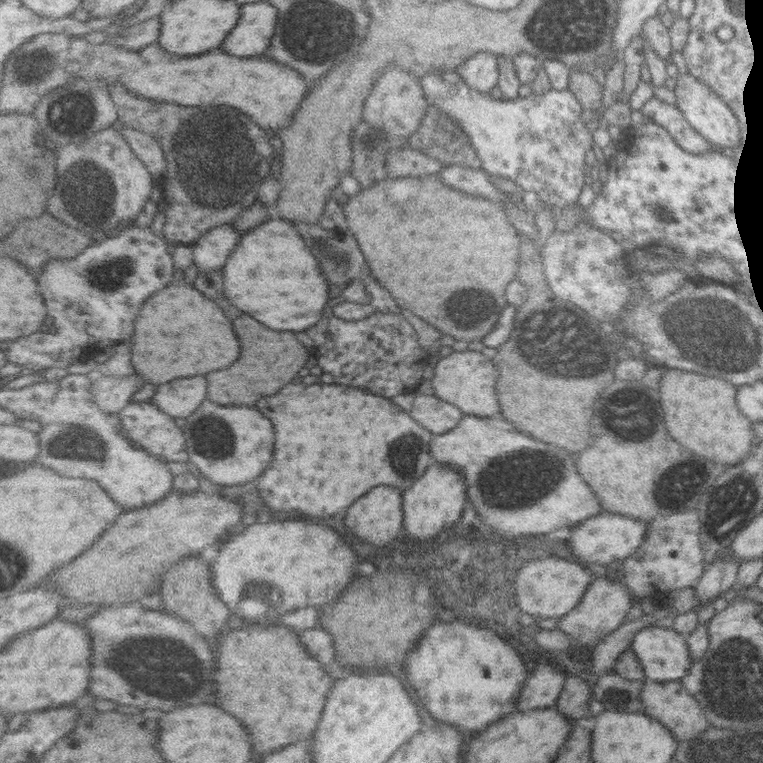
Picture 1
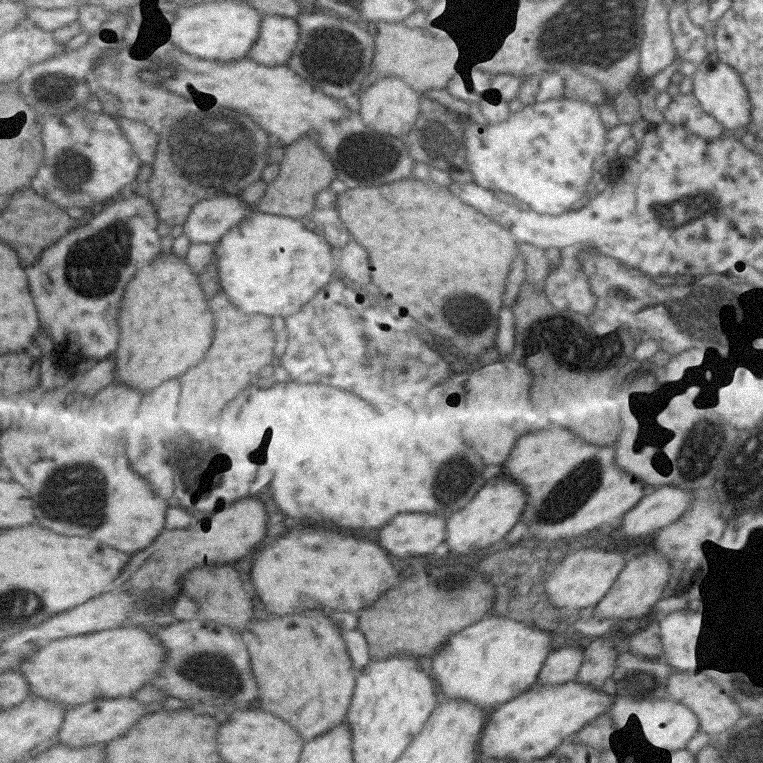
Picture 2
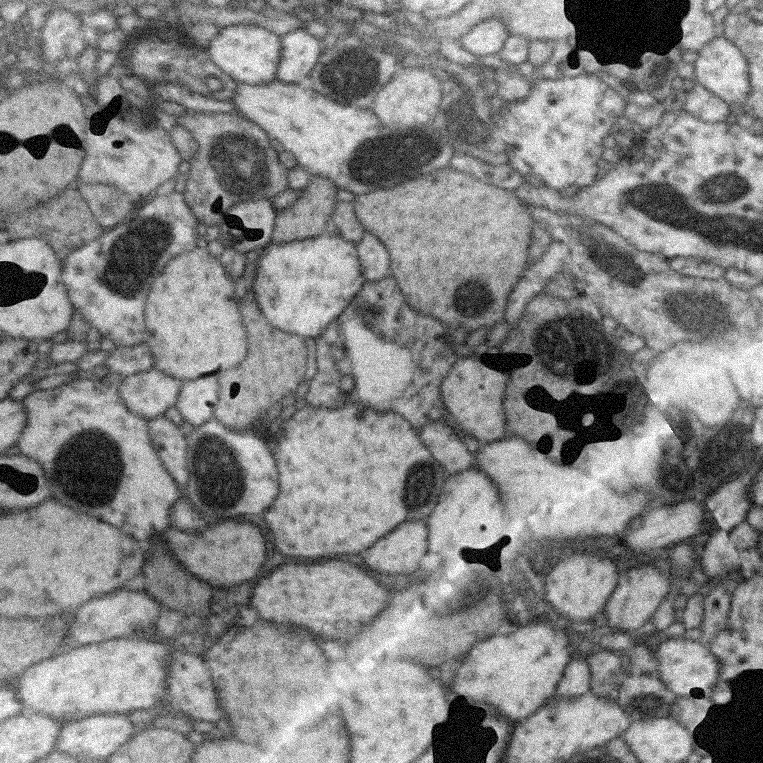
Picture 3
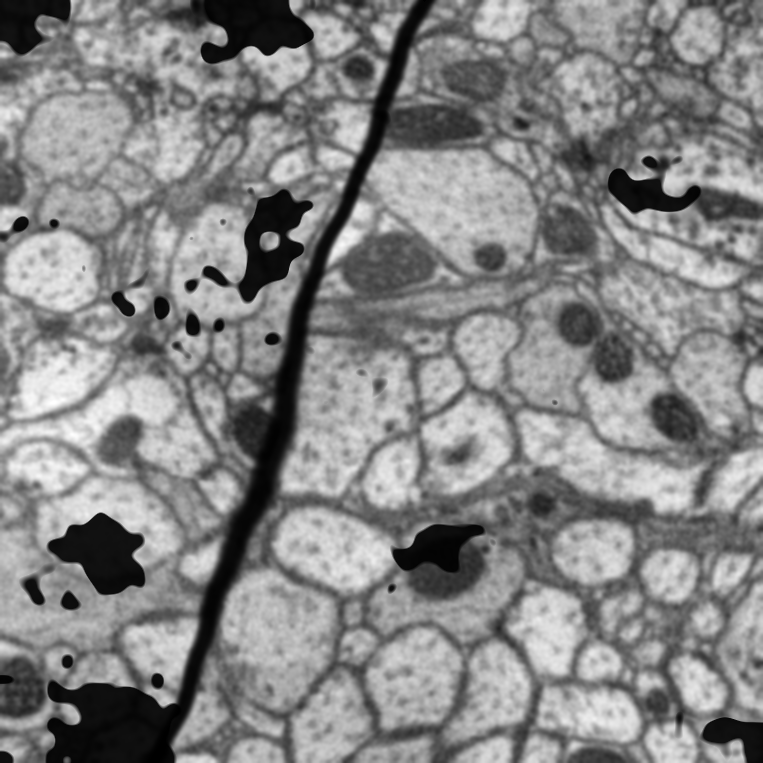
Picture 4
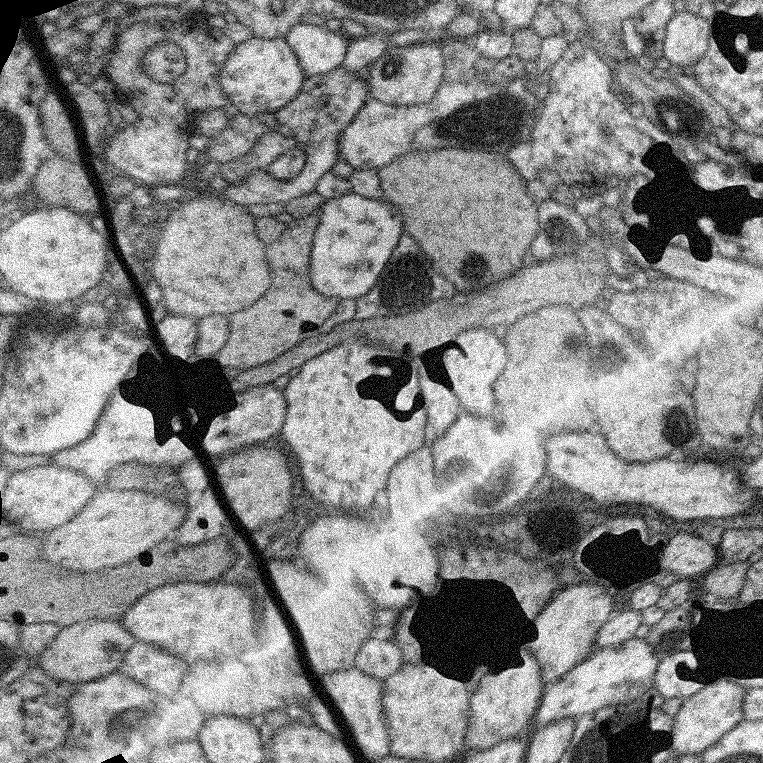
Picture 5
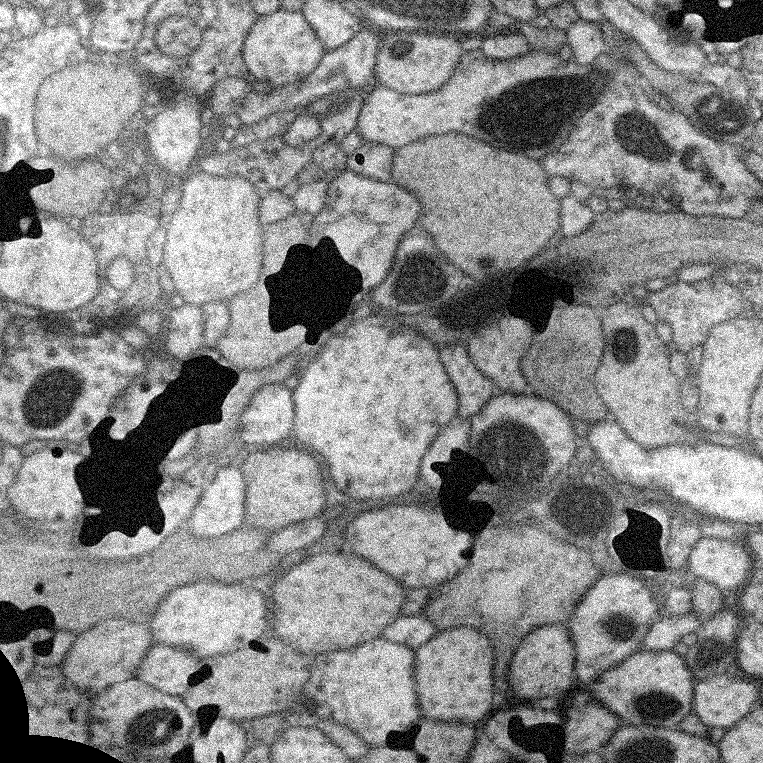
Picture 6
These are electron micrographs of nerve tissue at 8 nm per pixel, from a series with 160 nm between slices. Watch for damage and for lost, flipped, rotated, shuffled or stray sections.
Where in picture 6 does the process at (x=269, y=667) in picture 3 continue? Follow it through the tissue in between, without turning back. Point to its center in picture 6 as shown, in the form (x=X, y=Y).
(x=334, y=601)

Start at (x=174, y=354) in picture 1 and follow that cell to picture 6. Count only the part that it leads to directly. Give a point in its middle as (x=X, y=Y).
(x=215, y=249)

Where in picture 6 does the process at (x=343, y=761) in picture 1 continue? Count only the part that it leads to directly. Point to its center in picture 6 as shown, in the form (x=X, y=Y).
(x=455, y=669)

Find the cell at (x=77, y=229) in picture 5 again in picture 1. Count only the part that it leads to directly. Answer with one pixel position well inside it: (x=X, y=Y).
(x=0, y=301)

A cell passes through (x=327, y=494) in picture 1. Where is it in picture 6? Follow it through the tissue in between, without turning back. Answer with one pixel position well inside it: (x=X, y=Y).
(x=379, y=396)

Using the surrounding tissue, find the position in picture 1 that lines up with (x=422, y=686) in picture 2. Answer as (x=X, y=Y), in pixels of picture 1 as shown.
(x=417, y=693)

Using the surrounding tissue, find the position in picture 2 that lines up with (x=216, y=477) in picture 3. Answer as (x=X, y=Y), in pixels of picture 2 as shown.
(x=203, y=460)

